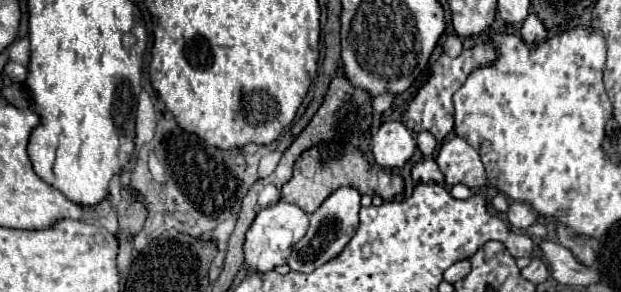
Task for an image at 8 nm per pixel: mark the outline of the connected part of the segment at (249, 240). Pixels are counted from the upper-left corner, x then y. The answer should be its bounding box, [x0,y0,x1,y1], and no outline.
[244,201,308,271]

